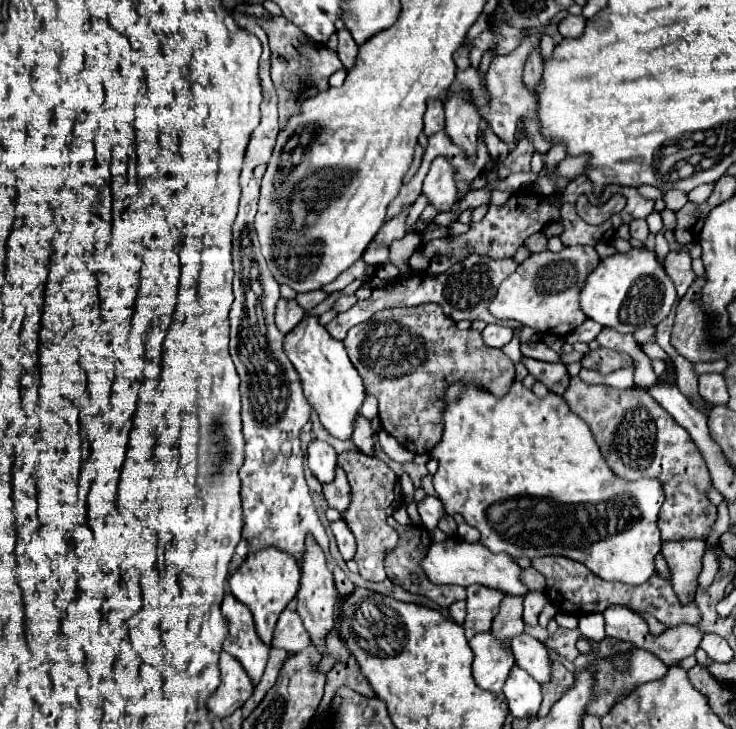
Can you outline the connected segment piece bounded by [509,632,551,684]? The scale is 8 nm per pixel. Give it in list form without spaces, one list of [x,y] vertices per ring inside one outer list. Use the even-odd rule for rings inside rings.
[[[521,632],[519,636],[511,638],[511,652],[515,656],[515,662],[527,670],[539,684],[545,684],[549,680],[549,656],[545,646],[529,636],[527,632]]]

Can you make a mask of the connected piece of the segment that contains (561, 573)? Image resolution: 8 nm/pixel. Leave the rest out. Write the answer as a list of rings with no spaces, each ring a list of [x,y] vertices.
[[[543,556],[543,558],[533,558],[531,560],[533,568],[539,570],[547,578],[547,588],[549,592],[559,592],[563,598],[553,598],[559,600],[555,602],[561,610],[569,614],[591,614],[591,612],[603,612],[611,604],[621,604],[627,606],[639,614],[651,614],[659,622],[663,622],[667,628],[673,628],[679,624],[687,623],[696,626],[701,619],[701,613],[697,610],[695,603],[688,606],[681,606],[677,600],[677,594],[673,592],[673,586],[667,578],[663,578],[659,572],[651,576],[651,580],[639,584],[639,586],[629,586],[629,584],[619,584],[619,582],[607,582],[599,580],[599,576],[591,574],[591,570],[585,564],[579,564],[575,560],[569,560],[565,556]]]

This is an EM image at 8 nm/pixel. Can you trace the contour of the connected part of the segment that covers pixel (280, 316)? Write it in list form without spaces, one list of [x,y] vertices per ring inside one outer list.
[[[279,298],[279,304],[277,304],[277,314],[275,314],[275,320],[277,320],[277,326],[281,332],[291,332],[299,320],[303,318],[305,310],[297,304],[297,300],[285,300],[285,298]]]

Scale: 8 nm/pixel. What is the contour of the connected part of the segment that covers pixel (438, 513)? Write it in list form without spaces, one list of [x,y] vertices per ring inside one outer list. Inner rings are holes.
[[[425,496],[421,502],[417,502],[417,510],[427,530],[435,530],[439,520],[445,516],[443,502],[437,496]]]

